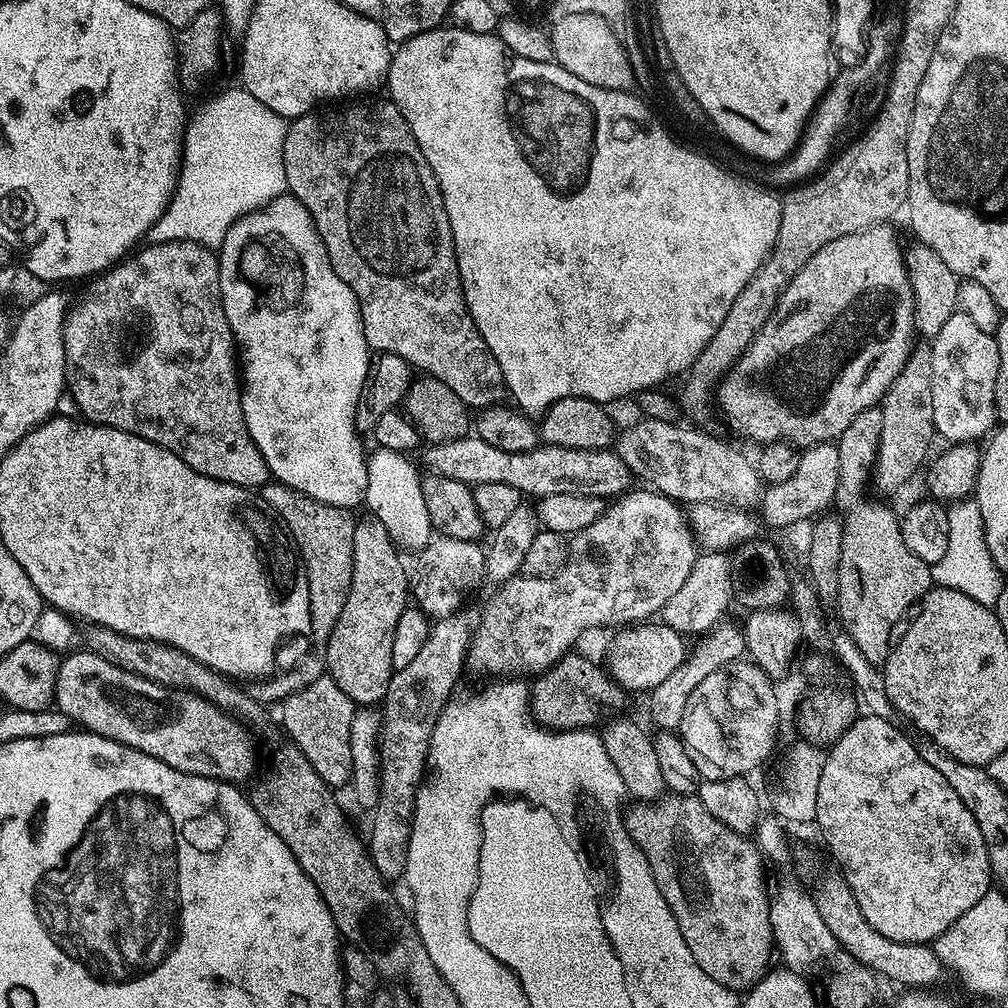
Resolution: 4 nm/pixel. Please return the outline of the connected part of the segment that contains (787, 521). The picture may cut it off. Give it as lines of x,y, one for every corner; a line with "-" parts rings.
831,443
818,444
814,448
805,448
799,453
800,465
797,473
786,482
771,485
763,493
762,506
778,528
788,528
791,524
800,524
803,520
811,521
835,502
840,492
840,458
838,450

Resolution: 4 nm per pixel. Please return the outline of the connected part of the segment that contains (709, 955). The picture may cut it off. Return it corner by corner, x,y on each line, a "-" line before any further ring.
670,794
661,802
636,806
633,812
629,811
627,813
626,823
628,833
632,835
636,844
646,854
648,864
651,866
654,878
658,882
658,890
662,890
662,898
666,898
666,902
678,922
678,930
682,930
682,938
686,938
686,946
690,946
690,954
694,954
694,962
698,962
698,966
702,966
702,970
706,970
706,974
710,974
710,978
714,978
714,982
718,982
726,988
733,990
747,990
751,988
765,972
769,971
770,965
773,963
773,961
771,962
772,956
774,960
774,943
770,924
770,910
768,909
770,888
764,885
766,861
761,856
755,843
747,835
734,832
726,826
722,826
722,822
718,822
718,818
714,818
714,814
710,814
710,810
706,810
706,806
702,806
702,802
695,795
679,796

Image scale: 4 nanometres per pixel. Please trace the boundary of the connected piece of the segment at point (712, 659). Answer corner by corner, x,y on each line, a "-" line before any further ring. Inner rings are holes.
728,622
713,628
711,632
707,633
706,640
708,640
706,648
696,651
693,649
683,664
674,670
670,678
659,683
650,692
652,701
648,704
648,712
652,715
653,722
662,728
661,730
679,729
682,714
686,714
686,702
690,702
690,694
694,694
698,682
702,682
702,678
706,678
706,674
714,674
719,668
728,668
745,655
743,631
739,627
731,628

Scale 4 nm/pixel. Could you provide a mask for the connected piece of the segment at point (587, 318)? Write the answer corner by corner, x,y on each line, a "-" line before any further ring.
459,26
448,27
431,28
429,32
423,32
414,38
403,41
397,47
400,49
392,52
392,63
388,65
386,77
386,89
388,88
389,92
387,95
392,103
398,106
402,118
406,118
422,154
426,154
426,162
430,162
430,170
434,170
434,174
438,178
444,195
446,218
450,218
450,230
456,247
456,261
466,306
470,310
470,318
474,318
474,326
478,326
478,334
482,334
486,346
490,346
490,354
494,354
494,358
498,358
498,366
502,366
502,378
508,387
508,396
516,399
513,400
515,407
528,414
543,414
556,400
575,396
596,400
597,403
604,406
608,404
607,400
620,400
623,396
632,395
635,397
639,393
663,385
660,384
663,380
668,380
671,376
678,375
679,372
687,373
695,359
698,358
698,354
702,354
702,350
706,350
706,342
710,342
710,338
714,338
718,326
722,326
722,318
726,318
730,306
734,306
734,298
738,298
738,294
742,294
742,286
746,286
746,282
750,282
750,278
754,278
756,271
763,266
764,260
772,253
774,242
780,237
778,226
780,225
781,197
779,195
776,197
775,191
764,186
757,186
732,172
731,176
726,169
719,168
712,161
715,159
709,158
707,155
695,152
694,155
688,156
688,152
680,152
680,148
676,148
676,144
672,144
672,140
668,140
668,136
664,136
667,130
651,109
640,108
641,97
635,91
619,92
590,86
590,82
582,82
582,78
574,78
574,74
570,74
570,70
566,70
558,63
530,62
530,58
518,58
500,41
499,35
474,34

